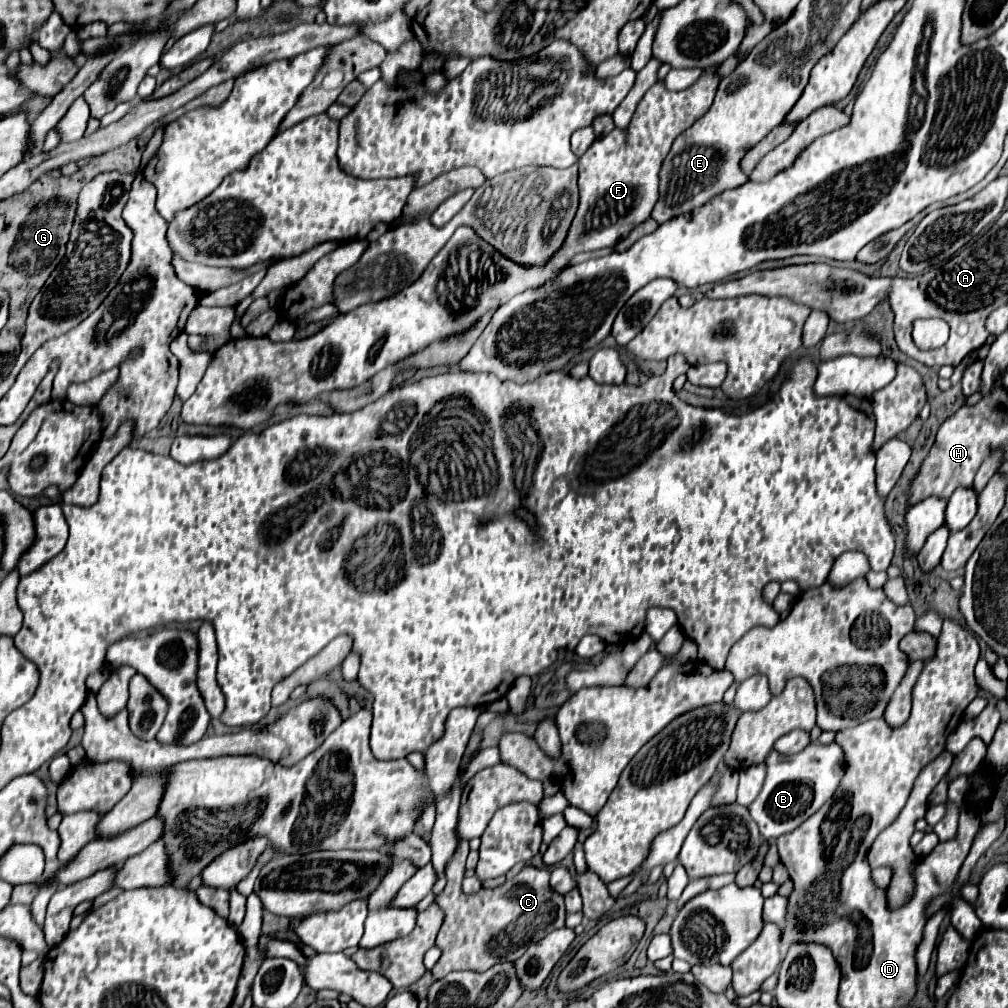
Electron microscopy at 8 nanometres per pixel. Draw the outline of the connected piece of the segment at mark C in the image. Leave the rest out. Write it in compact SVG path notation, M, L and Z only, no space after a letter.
M460 840L456 854L446 868L448 884L436 896L436 904L444 912L444 922L436 938L436 946L442 950L442 956L432 968L432 976L436 980L452 970L486 970L502 960L514 960L514 956L522 956L528 946L538 942L542 936L550 934L552 930L564 928L566 922L564 896L550 888L550 868L524 866L518 876L506 880L494 890L484 888L476 894L464 894L462 880L466 872L466 856L468 842Z

